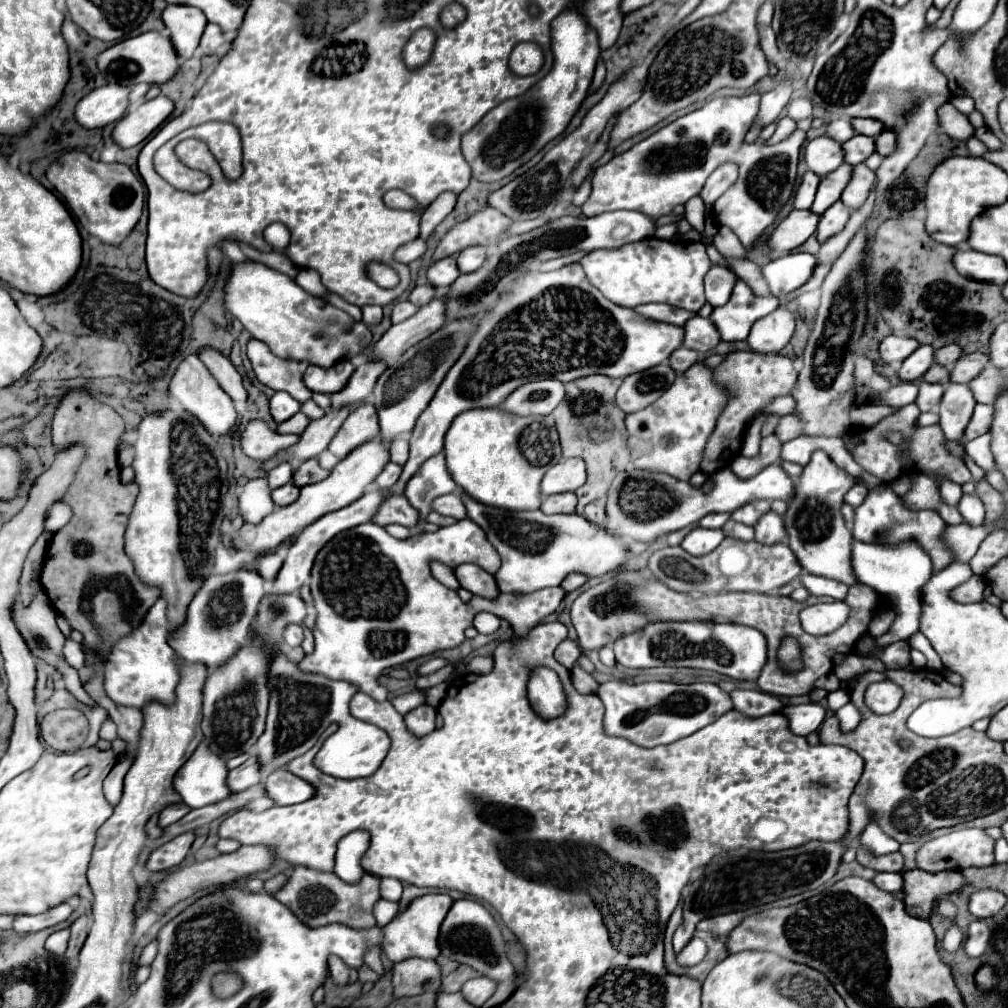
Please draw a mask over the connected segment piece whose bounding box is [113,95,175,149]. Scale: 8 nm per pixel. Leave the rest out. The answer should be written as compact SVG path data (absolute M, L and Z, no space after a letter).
M165 95L145 101L137 111L127 113L117 123L113 131L115 143L119 143L119 147L123 149L139 145L173 113L173 109L175 109L175 103Z

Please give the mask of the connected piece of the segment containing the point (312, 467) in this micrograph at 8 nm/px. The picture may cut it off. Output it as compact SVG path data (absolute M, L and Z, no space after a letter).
M307 459L305 463L301 463L295 469L295 473L293 473L293 485L305 487L309 483L317 483L317 481L325 479L327 475L329 475L329 471L327 469L321 469L315 459Z

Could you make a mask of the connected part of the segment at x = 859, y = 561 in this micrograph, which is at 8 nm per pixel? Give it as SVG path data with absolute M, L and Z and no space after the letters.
M901 541L897 545L875 545L875 543L853 543L853 569L857 579L877 593L881 593L897 613L891 629L881 635L881 645L891 645L895 641L905 641L913 633L919 631L919 615L921 608L921 589L933 577L933 561L925 549L921 549L915 541Z

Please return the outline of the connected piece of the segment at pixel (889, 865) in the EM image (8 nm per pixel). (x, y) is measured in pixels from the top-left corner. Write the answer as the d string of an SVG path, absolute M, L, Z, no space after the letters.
M857 851L857 861L875 871L901 871L905 867L905 857L899 851L885 857L871 857L865 851Z

